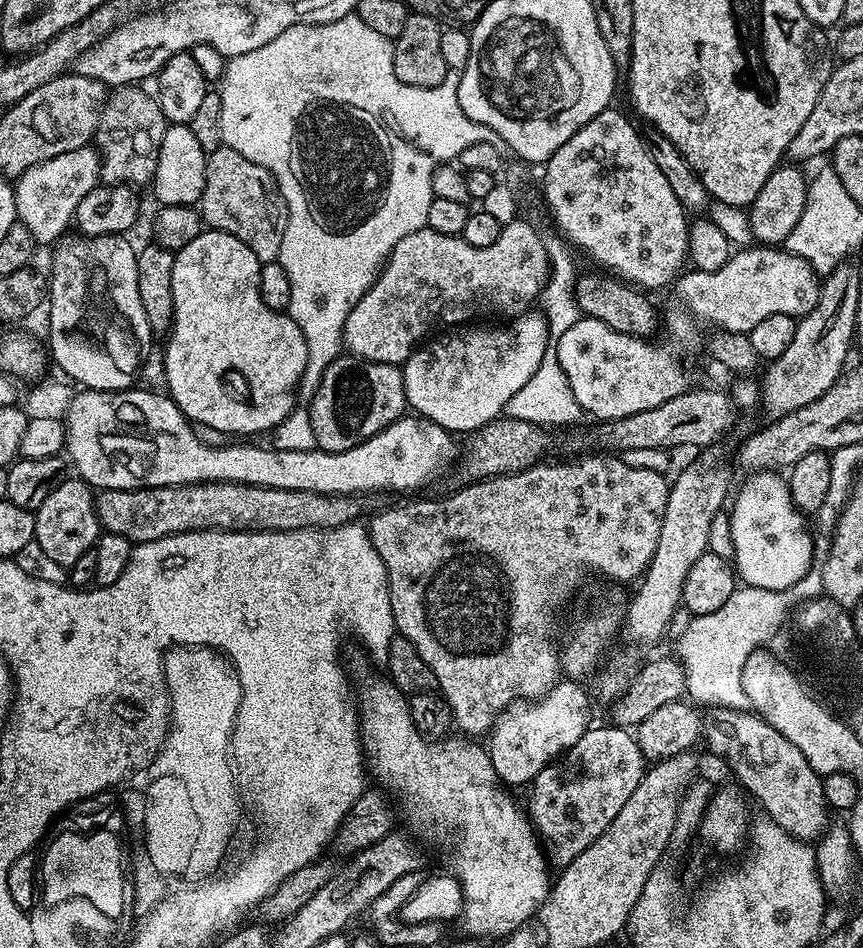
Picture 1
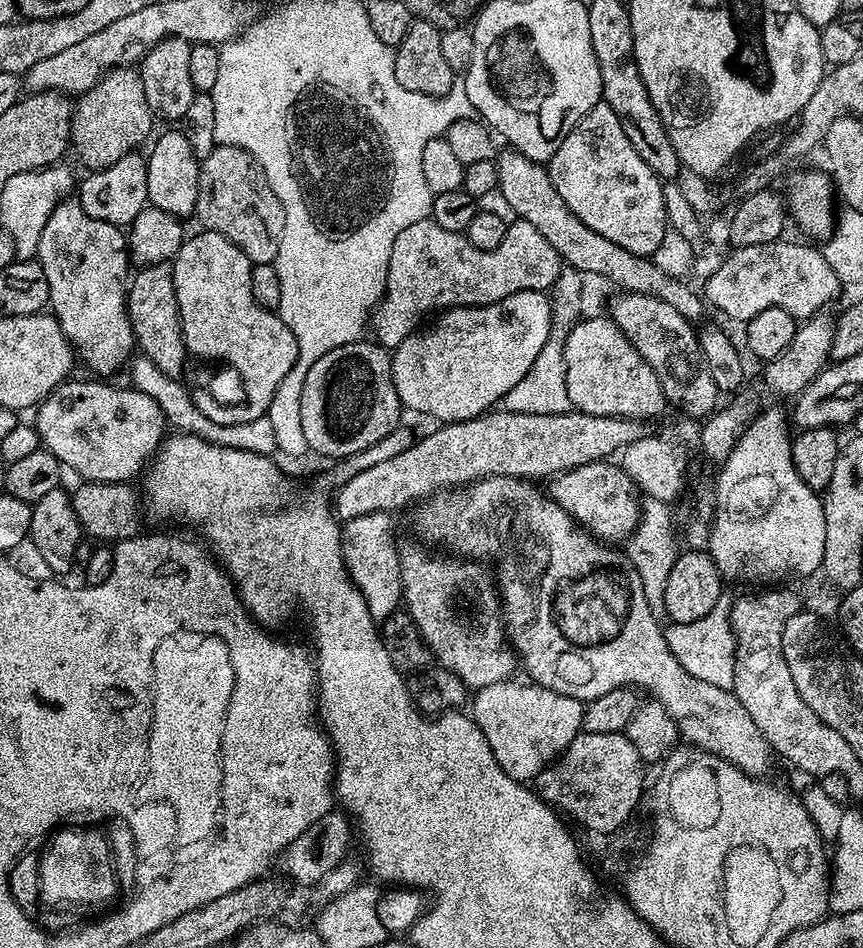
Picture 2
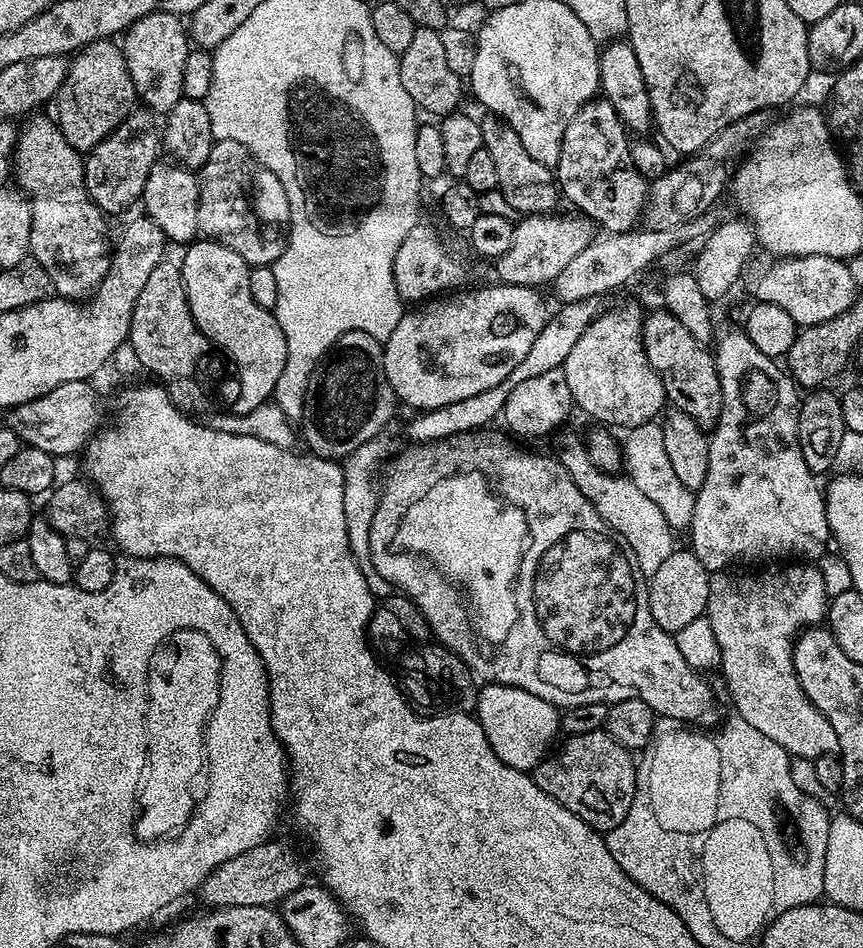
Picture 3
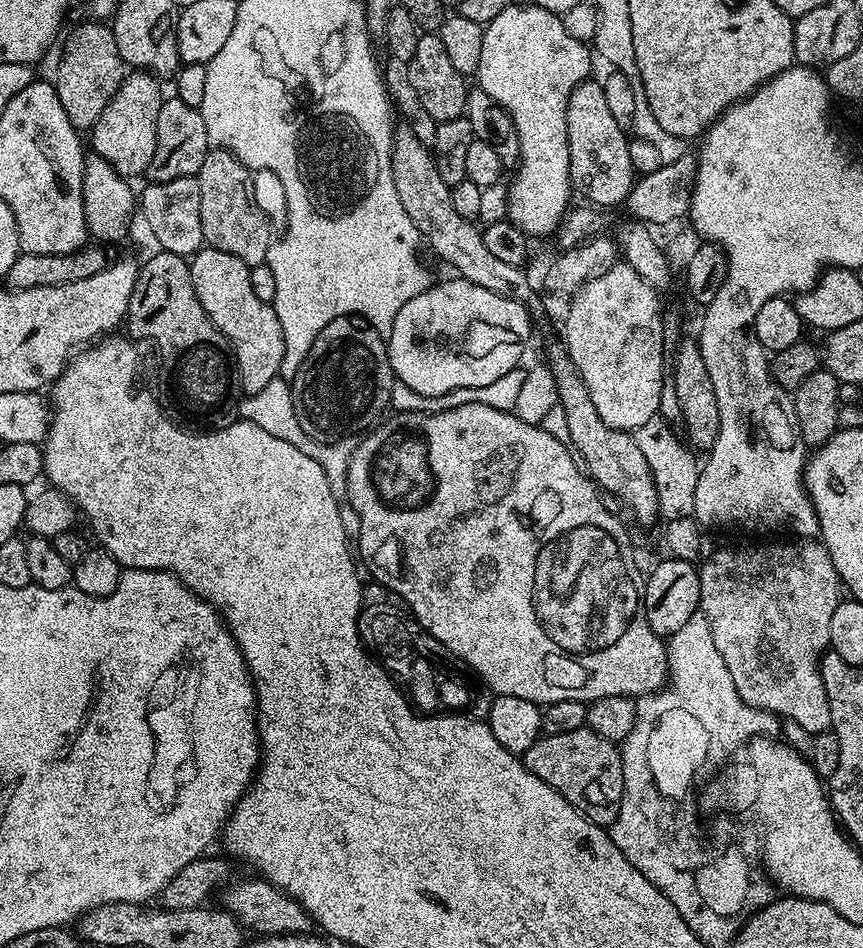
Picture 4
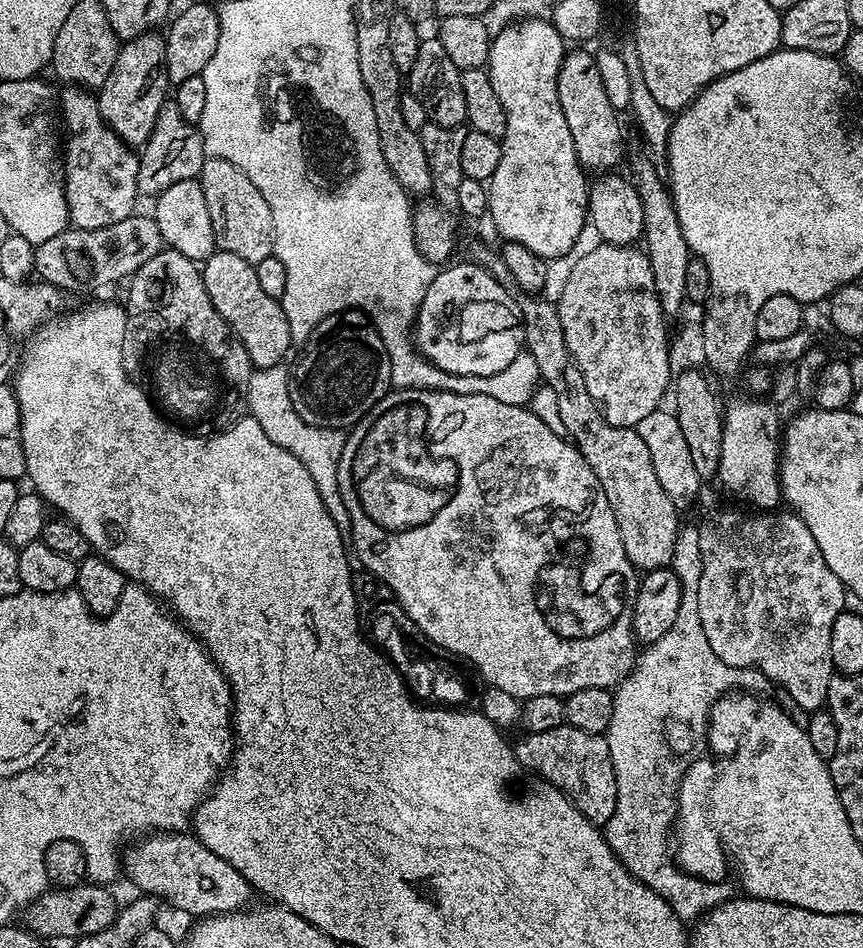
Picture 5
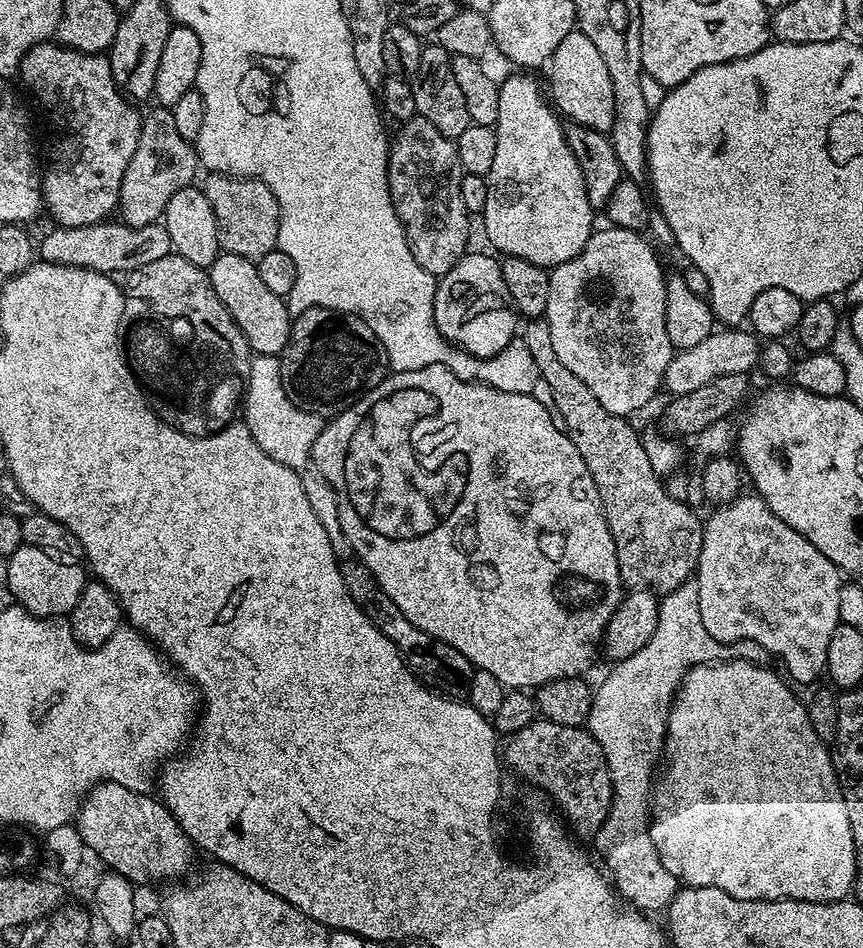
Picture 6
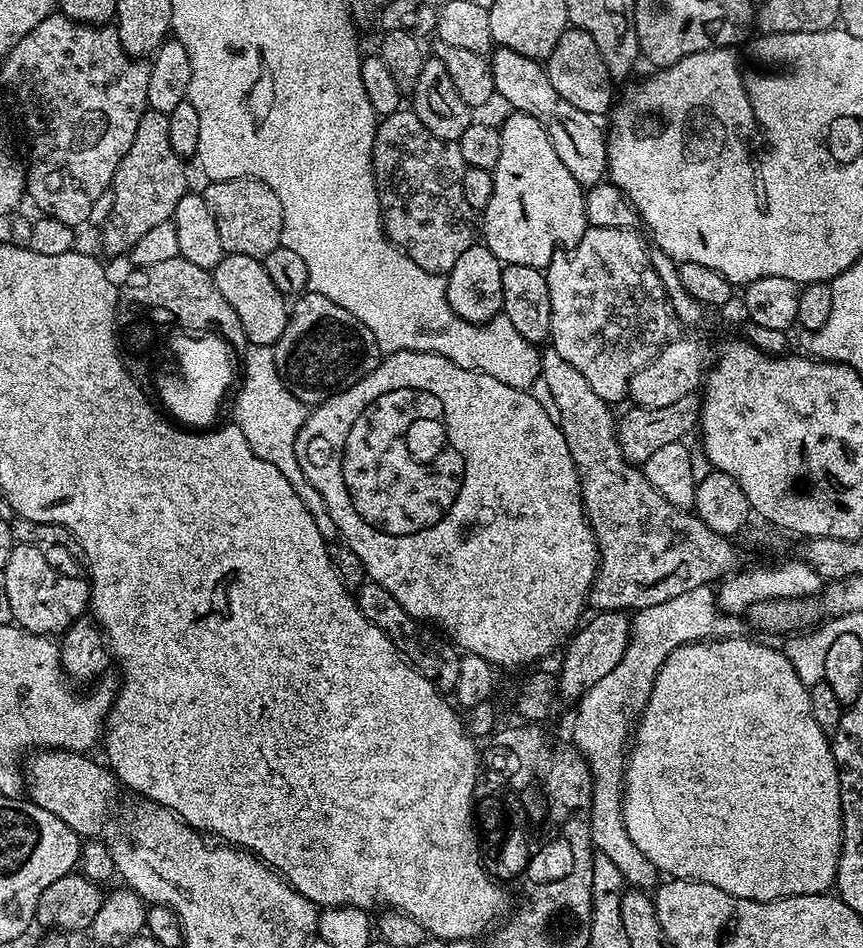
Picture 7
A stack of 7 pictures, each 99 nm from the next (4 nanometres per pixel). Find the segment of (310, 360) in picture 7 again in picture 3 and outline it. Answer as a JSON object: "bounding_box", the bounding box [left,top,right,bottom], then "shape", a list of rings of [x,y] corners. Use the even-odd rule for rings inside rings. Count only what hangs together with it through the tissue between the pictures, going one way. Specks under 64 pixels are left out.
{"bounding_box":[302,332,398,458],"shape":[[[347,332],[334,342],[334,346],[314,366],[308,379],[304,395],[304,419],[302,421],[302,440],[308,443],[309,453],[325,458],[346,458],[362,442],[381,435],[398,409],[398,401],[384,369],[384,350],[381,341],[375,340],[365,332]]]}

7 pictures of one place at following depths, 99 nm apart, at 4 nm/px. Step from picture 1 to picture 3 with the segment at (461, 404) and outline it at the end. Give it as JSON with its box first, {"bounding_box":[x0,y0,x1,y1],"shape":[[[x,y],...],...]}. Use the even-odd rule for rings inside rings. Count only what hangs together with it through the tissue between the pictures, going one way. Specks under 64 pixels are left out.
{"bounding_box":[382,282,550,410],"shape":[[[499,282],[493,283],[493,285],[493,288],[476,288],[473,292],[456,290],[451,294],[441,295],[439,298],[433,298],[421,303],[419,306],[413,307],[416,308],[413,312],[412,309],[405,311],[404,317],[398,322],[398,326],[394,326],[394,334],[390,334],[390,338],[383,341],[382,344],[386,378],[394,390],[397,401],[401,405],[409,404],[410,407],[416,408],[412,410],[427,410],[450,406],[450,402],[462,402],[462,398],[474,398],[474,394],[482,394],[482,390],[490,390],[502,383],[514,366],[518,366],[526,357],[530,346],[534,343],[534,338],[538,337],[538,332],[542,330],[544,324],[549,320],[550,309],[548,310],[547,306],[544,305],[544,300],[539,296],[539,291],[536,288],[527,288],[517,284],[501,284]]]}

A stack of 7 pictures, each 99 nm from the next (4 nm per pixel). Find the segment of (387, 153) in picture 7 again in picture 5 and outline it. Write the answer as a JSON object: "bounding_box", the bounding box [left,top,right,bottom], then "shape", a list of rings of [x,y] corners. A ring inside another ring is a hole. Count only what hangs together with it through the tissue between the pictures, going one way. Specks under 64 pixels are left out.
{"bounding_box":[412,122,465,266],"shape":[[[429,122],[422,125],[418,131],[430,166],[432,190],[430,198],[421,199],[412,209],[414,238],[424,258],[429,260],[433,266],[444,266],[453,259],[452,251],[456,248],[456,227],[462,223],[462,217],[458,211],[458,182],[464,180],[462,138],[465,129],[463,127],[443,128]]]}

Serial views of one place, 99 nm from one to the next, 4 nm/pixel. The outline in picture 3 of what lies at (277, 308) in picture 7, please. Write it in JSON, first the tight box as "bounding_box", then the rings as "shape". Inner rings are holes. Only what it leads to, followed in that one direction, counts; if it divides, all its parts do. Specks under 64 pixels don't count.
{"bounding_box":[179,238,286,415],"shape":[[[207,238],[193,240],[183,252],[184,260],[179,261],[179,266],[190,314],[204,337],[227,357],[231,367],[232,364],[236,367],[236,376],[240,379],[240,397],[236,400],[235,415],[250,414],[250,410],[272,400],[272,391],[274,386],[278,386],[282,366],[286,366],[286,334],[282,334],[282,326],[278,326],[275,311],[258,306],[258,302],[254,302],[250,295],[250,266],[242,254],[234,254],[230,246],[222,246]]]}

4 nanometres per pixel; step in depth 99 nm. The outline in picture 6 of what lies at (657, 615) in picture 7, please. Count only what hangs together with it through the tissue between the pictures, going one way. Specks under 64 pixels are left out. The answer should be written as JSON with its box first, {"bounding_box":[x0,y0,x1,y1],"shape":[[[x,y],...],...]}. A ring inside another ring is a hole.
{"bounding_box":[586,579,729,914],"shape":[[[691,579],[672,592],[663,593],[658,626],[654,626],[650,642],[646,642],[638,654],[615,661],[608,677],[600,685],[596,684],[592,693],[592,709],[586,727],[598,746],[602,746],[612,775],[612,805],[606,822],[602,822],[602,830],[594,837],[594,845],[604,859],[603,867],[614,881],[617,893],[631,907],[645,914],[663,913],[678,891],[678,878],[666,870],[648,833],[656,759],[661,759],[664,751],[672,699],[690,669],[723,661],[729,652],[729,645],[710,638],[710,630],[702,626],[698,586],[695,579]]]}

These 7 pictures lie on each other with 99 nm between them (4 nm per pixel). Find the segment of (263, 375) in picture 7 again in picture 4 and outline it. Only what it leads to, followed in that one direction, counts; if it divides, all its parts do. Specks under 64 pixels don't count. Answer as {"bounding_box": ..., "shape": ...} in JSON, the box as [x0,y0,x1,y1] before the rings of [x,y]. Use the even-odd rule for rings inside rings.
{"bounding_box":[238,378,359,538],"shape":[[[279,378],[270,381],[263,390],[258,390],[258,394],[244,396],[238,404],[238,416],[241,420],[254,422],[254,426],[262,426],[262,430],[274,434],[274,438],[282,438],[282,442],[290,442],[290,446],[298,446],[298,450],[302,450],[302,454],[310,454],[310,458],[314,458],[314,462],[318,462],[318,466],[322,466],[322,470],[326,470],[326,482],[330,482],[330,490],[334,490],[334,498],[341,504],[342,530],[346,530],[346,534],[350,538],[359,537],[358,514],[348,503],[348,471],[357,441],[345,438],[319,444],[317,440],[310,438],[310,434],[306,434],[306,430],[302,430],[302,426],[298,423],[298,414],[294,414],[291,383]]]}

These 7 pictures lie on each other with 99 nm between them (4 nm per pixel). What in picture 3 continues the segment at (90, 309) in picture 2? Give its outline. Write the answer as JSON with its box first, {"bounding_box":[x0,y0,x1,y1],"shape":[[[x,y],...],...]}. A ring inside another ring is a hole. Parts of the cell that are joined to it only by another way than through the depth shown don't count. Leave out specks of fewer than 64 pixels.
{"bounding_box":[14,115,112,301],"shape":[[[51,115],[27,117],[25,128],[19,129],[14,149],[14,180],[26,193],[32,205],[32,225],[30,226],[30,246],[28,251],[31,259],[38,261],[42,270],[50,274],[55,295],[66,300],[83,301],[95,292],[96,287],[106,276],[106,270],[112,261],[110,240],[108,244],[108,228],[104,225],[105,213],[100,211],[90,198],[84,181],[85,157],[77,152],[62,134],[60,125]]]}

